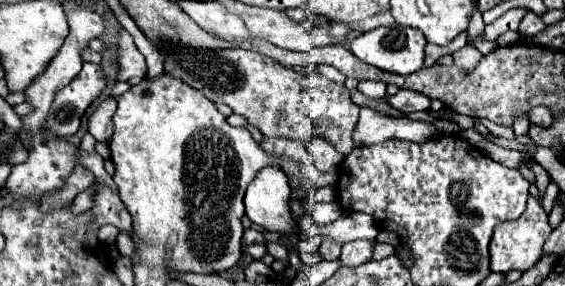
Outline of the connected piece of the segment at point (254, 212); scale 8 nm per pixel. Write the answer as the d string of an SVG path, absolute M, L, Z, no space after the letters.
M269 166L259 170L245 192L245 214L269 232L289 234L297 226L289 212L291 188L281 168Z

